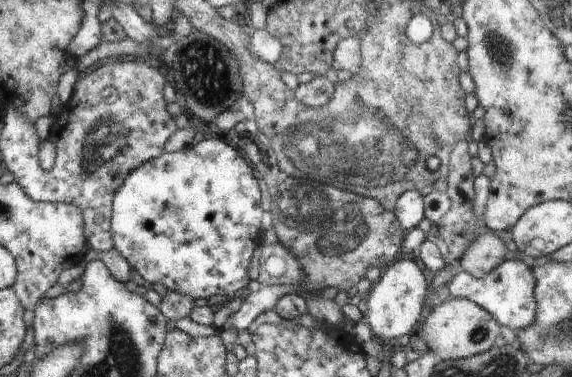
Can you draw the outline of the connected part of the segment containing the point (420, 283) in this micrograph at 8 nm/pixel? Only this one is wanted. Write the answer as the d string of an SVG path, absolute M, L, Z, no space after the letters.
M410 259L399 260L382 270L381 278L363 299L361 322L369 325L375 339L395 344L397 338L409 334L419 322L427 290L427 281L417 264Z

